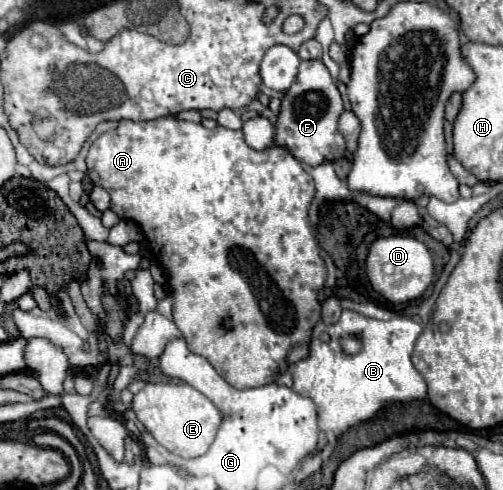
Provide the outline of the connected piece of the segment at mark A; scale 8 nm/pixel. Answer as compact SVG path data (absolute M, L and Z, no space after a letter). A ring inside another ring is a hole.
M155 118L147 122L121 120L115 130L107 130L91 144L89 154L87 154L87 174L93 180L93 184L103 186L111 194L111 210L119 214L119 218L133 220L135 224L139 224L145 238L157 252L157 260L169 278L171 296L173 296L173 320L177 328L181 330L189 350L193 354L207 358L211 366L215 366L217 374L223 376L231 386L255 388L255 386L271 384L279 372L289 368L289 362L295 364L297 360L309 354L311 330L321 318L317 292L325 282L327 268L325 268L325 262L321 260L319 246L307 222L307 208L315 194L313 178L303 170L299 160L295 160L287 148L273 146L267 150L253 150L245 144L241 130L229 130L223 126L207 130L201 124L175 120L175 118Z

